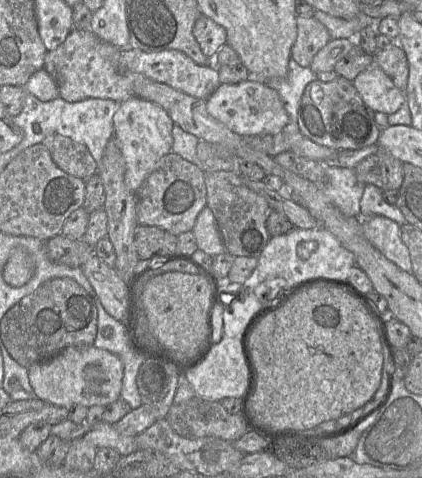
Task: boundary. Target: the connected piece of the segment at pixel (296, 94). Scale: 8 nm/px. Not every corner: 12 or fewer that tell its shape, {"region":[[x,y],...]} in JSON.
{"region":[[290,59],[285,78],[264,83],[277,91],[297,123],[303,92],[317,74]]}

